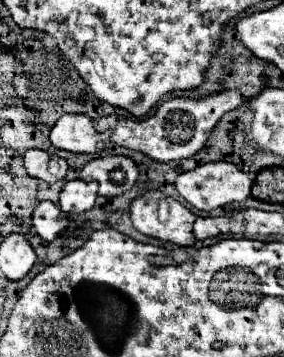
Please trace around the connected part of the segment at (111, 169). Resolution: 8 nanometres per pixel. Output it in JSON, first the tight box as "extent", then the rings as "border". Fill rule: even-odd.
{"extent":[80,156,138,196],"border":[[[126,156],[94,158],[84,164],[80,178],[84,182],[98,180],[100,196],[118,196],[118,194],[128,192],[134,186],[138,178],[138,168]]]}

